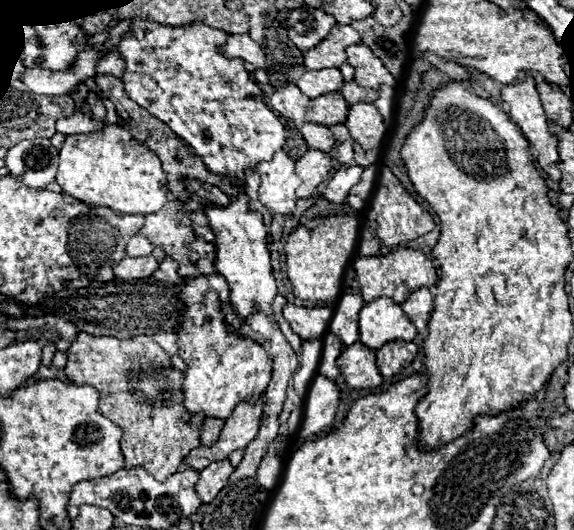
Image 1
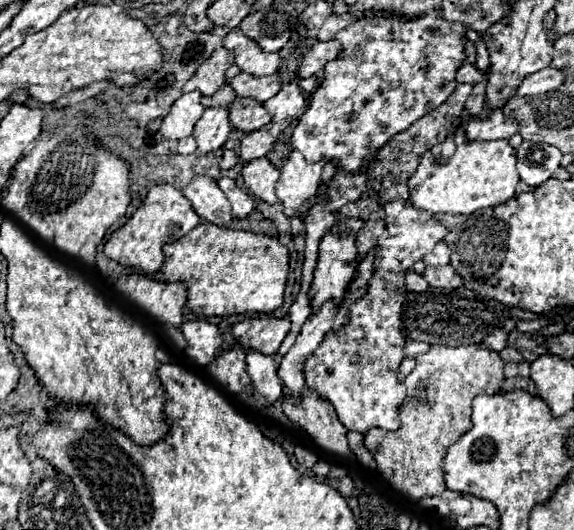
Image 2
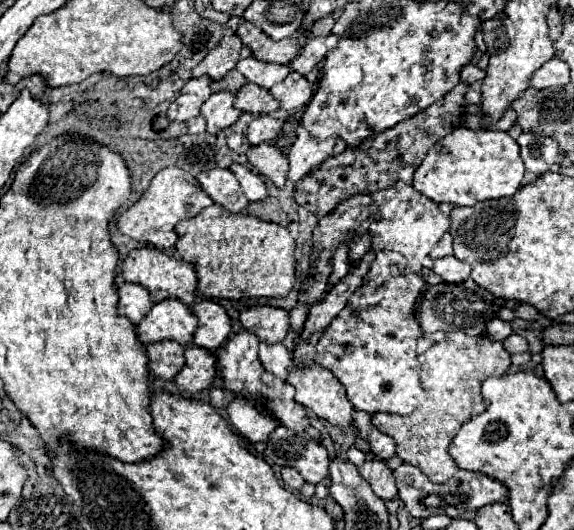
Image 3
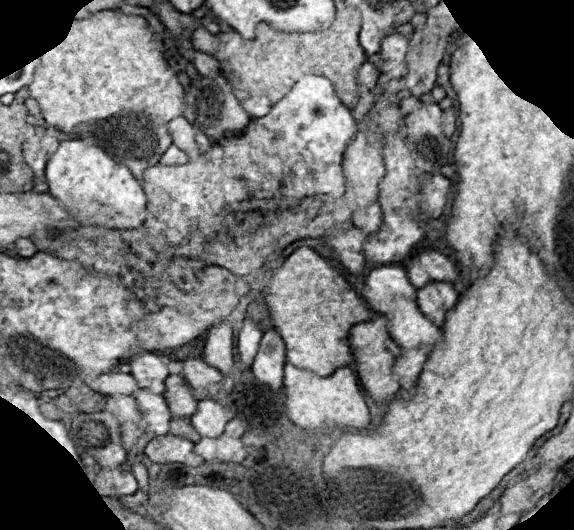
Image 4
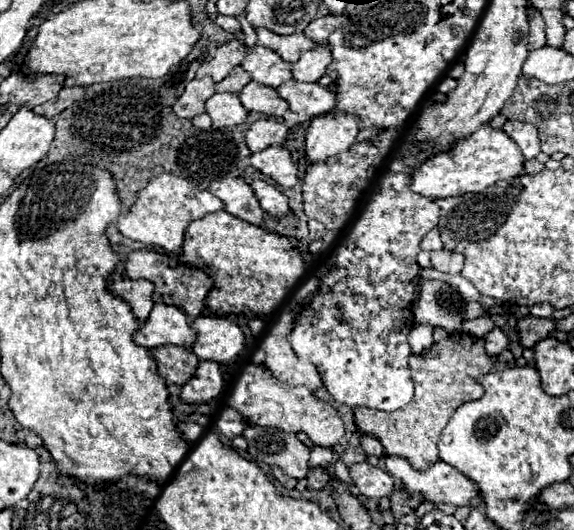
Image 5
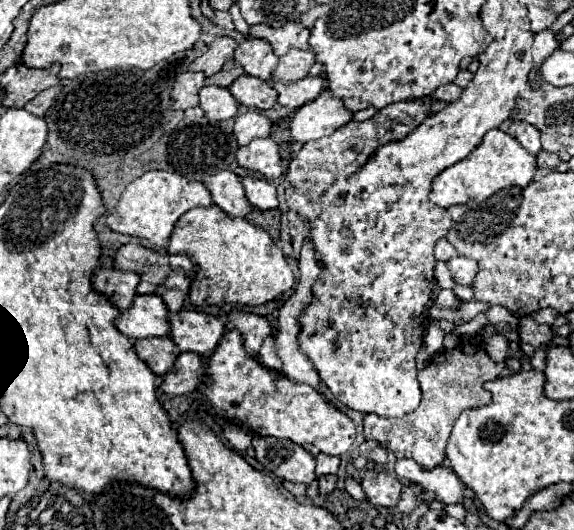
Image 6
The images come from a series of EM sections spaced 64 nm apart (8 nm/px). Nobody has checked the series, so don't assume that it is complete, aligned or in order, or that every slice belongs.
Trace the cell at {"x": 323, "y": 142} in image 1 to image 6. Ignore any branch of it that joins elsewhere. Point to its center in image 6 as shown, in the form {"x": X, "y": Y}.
{"x": 252, "y": 124}

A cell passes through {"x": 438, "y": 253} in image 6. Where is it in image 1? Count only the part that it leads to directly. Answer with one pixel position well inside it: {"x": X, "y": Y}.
{"x": 138, "y": 247}

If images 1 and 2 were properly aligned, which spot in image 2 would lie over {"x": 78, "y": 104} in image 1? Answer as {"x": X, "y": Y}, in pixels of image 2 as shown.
{"x": 498, "y": 106}

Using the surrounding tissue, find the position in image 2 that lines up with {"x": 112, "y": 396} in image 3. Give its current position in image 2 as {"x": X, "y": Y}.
{"x": 129, "y": 373}

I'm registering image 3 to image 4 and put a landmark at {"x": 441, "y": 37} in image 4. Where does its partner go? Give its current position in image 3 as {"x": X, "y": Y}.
{"x": 363, "y": 529}

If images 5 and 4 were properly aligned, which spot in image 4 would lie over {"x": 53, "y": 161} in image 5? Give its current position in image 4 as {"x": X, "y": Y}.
{"x": 358, "y": 518}

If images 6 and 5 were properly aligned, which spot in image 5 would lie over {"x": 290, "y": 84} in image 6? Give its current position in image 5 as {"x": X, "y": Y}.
{"x": 300, "y": 90}

